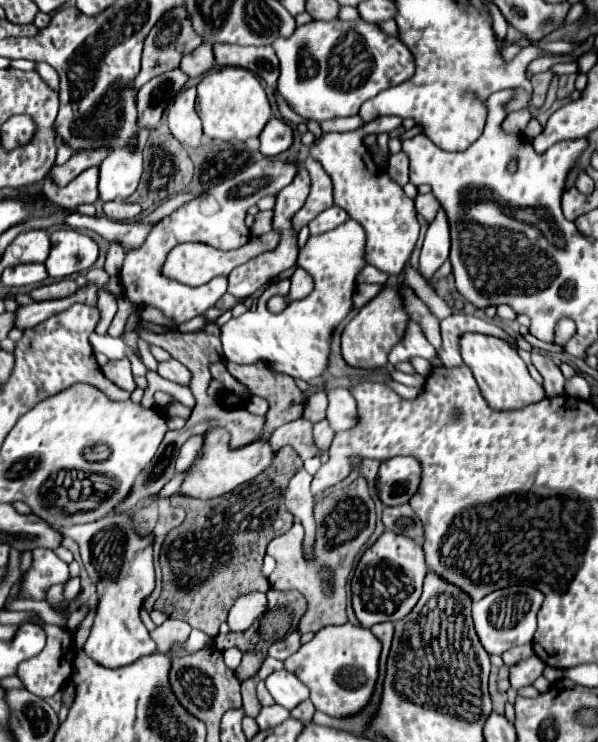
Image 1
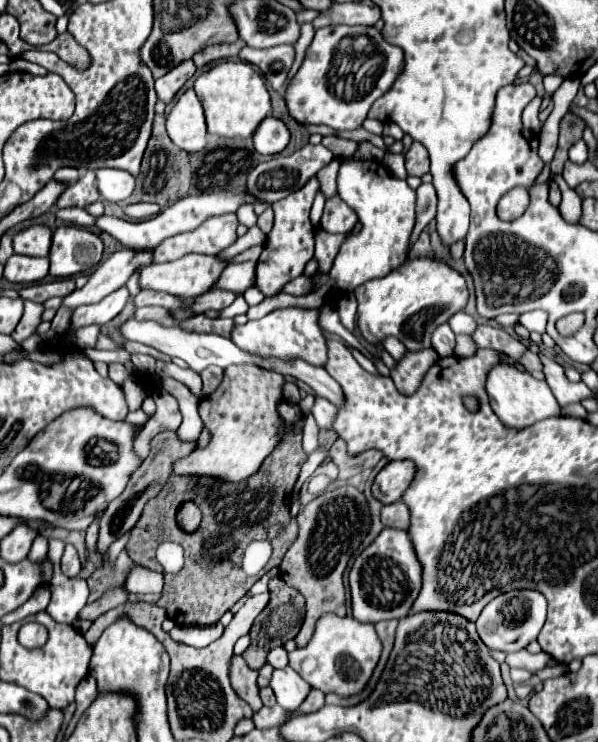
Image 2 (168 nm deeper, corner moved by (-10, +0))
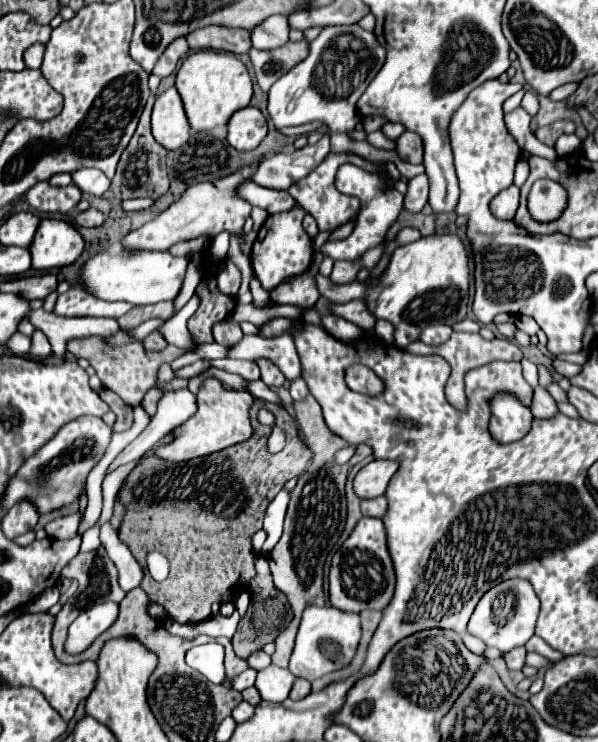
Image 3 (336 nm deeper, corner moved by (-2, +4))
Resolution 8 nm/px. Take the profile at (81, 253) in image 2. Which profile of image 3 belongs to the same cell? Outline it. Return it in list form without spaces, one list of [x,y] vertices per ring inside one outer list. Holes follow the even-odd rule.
[[[42,219],[34,241],[30,245],[30,257],[34,269],[52,269],[74,263],[84,249],[82,235],[62,219]]]

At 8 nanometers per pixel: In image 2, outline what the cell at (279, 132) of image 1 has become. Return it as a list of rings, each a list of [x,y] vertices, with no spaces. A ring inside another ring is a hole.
[[[266,117],[266,121],[254,133],[254,147],[262,155],[278,155],[290,143],[290,131],[284,121]]]

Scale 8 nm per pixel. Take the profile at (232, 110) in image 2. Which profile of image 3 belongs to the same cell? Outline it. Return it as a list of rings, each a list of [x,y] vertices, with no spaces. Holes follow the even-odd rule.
[[[200,49],[190,53],[176,75],[174,87],[184,103],[186,117],[194,131],[208,131],[216,125],[226,125],[228,117],[250,103],[253,83],[246,65],[232,53],[216,53],[212,49]]]

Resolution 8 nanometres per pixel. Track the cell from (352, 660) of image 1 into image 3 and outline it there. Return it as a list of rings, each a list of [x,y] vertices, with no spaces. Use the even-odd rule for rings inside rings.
[[[326,603],[322,607],[314,607],[314,605],[306,607],[302,621],[300,621],[298,635],[296,635],[294,653],[290,657],[290,673],[296,677],[314,681],[330,671],[338,671],[338,669],[346,667],[356,653],[360,633],[362,633],[360,617],[356,613],[340,611],[340,609],[332,607],[330,603]]]

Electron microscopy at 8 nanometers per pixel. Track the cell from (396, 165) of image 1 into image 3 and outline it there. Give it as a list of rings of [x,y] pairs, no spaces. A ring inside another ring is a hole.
[[[404,131],[402,137],[398,139],[396,153],[402,159],[410,161],[410,163],[422,163],[422,159],[424,159],[424,145],[422,145],[420,135],[414,133],[414,131]]]

